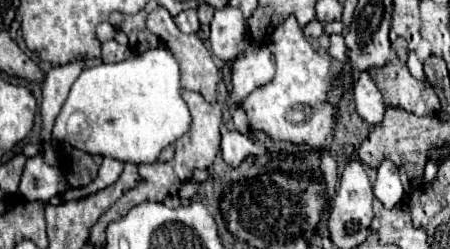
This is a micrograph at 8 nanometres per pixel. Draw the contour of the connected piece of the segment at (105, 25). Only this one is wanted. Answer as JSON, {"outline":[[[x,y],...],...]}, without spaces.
{"outline":[[[101,22],[99,26],[97,26],[97,40],[101,42],[101,44],[105,44],[107,40],[111,40],[115,36],[115,28],[109,24],[109,22]]]}

